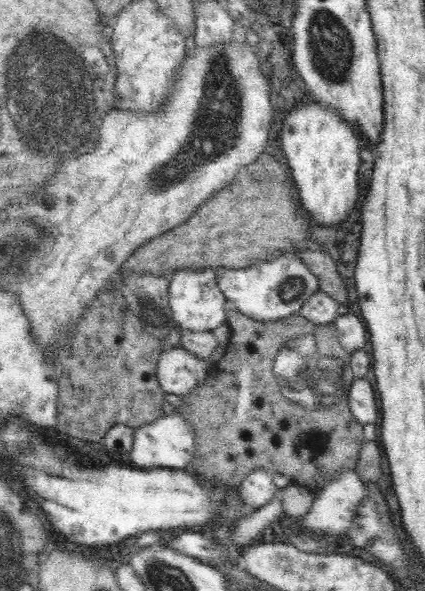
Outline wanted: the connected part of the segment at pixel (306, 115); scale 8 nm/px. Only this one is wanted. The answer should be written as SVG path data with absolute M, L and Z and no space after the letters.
M308 94L283 123L283 161L291 166L305 210L319 224L339 224L357 200L361 166L359 133L337 111L318 104Z

